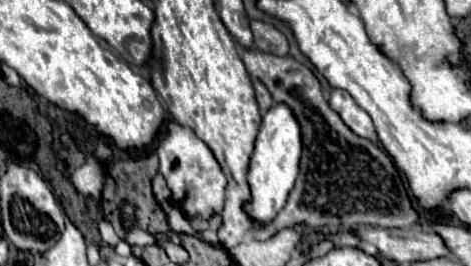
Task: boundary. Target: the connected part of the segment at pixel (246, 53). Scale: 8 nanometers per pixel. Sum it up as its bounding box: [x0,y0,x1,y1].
[242,48,422,240]

